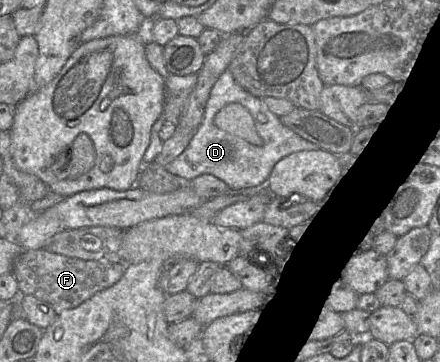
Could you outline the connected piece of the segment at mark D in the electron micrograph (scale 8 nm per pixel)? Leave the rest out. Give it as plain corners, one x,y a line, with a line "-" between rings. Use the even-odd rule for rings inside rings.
226,69
219,76
210,91
209,98
204,109
203,120
190,140
188,146
178,157
164,167
167,171
180,178
182,182
189,182
201,174
211,174
224,181
229,188
243,189
254,186
265,186
274,165
285,156
288,156
294,152
316,150
318,148
319,147
314,143
307,141
290,128
283,125
280,121
280,117
269,111
267,106
262,102
261,98
252,95
247,90
242,88
235,81
232,73
-
230,103
240,103
250,112
254,121
256,132
262,139
261,145
254,145
244,138
222,130
216,126
214,123
216,114
224,106

